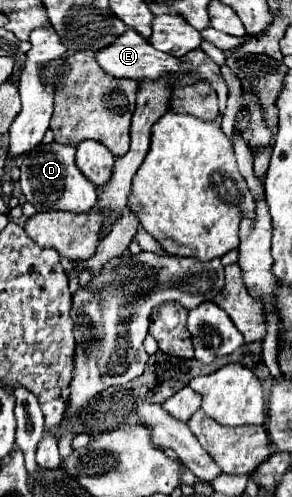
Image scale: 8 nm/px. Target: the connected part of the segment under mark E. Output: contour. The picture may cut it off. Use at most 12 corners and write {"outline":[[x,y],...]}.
{"outline":[[127,28],[95,60],[113,78],[155,80],[181,60]]}

